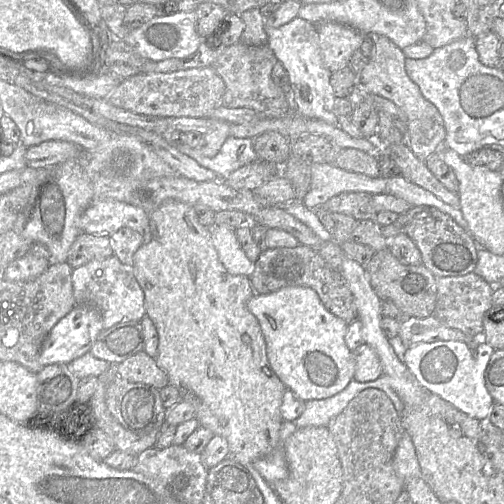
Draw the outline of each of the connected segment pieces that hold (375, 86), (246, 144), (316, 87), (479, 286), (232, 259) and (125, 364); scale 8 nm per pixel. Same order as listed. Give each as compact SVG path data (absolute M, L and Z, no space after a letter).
M380 34L369 36L373 49L367 65L357 76L356 92L360 95L376 95L392 101L406 116L408 123L408 146L414 155L425 161L444 146L446 130L438 109L422 95L419 87L408 77L405 55L389 38Z
M229 136L223 142L219 152L211 158L203 156L195 148L190 148L186 144L176 147L167 143L197 161L201 166L216 173L219 180L224 180L235 170L259 160L252 140L251 138Z
M297 17L279 28L267 28L266 33L267 45L288 73L294 91L296 113L338 126L338 117L334 114L336 96L330 84L332 72L325 66L321 56L317 25Z
M475 272L437 278L437 297L433 316L450 328L475 336L483 332L483 316L493 307L491 297L494 286Z
M214 224L210 227L213 245L219 260L232 275L250 276L253 263L243 252L235 234L237 228Z
M140 351L116 365L117 374L131 383L142 383L161 390L169 384L169 379L156 364L154 358Z

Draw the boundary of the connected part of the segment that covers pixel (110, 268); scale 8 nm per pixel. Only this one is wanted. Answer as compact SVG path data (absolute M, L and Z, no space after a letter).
M114 255L104 260L90 261L73 269L72 285L76 305L86 305L96 308L102 316L104 330L123 321L141 321L145 316L144 292L137 282L132 266L121 263Z

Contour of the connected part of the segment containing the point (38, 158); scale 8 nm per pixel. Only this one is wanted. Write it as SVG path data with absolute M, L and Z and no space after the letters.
M50 140L27 148L25 166L34 169L51 168L83 155L84 152L74 143Z

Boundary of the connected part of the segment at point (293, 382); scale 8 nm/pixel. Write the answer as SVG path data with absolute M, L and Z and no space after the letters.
M287 286L269 294L255 293L247 308L260 324L272 370L301 400L331 397L354 379L353 355L345 343L349 324L328 311L312 288Z

